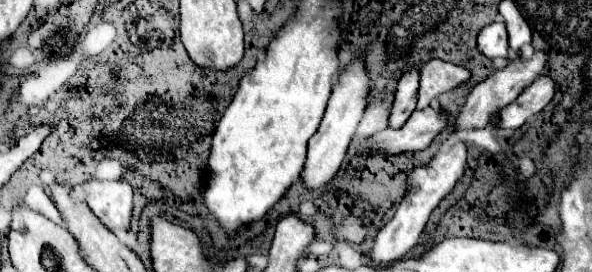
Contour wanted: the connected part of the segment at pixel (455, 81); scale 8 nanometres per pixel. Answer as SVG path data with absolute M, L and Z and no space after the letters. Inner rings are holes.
M430 59L420 67L420 91L418 109L426 109L438 95L456 89L470 79L470 71L462 65L454 65L442 59Z

